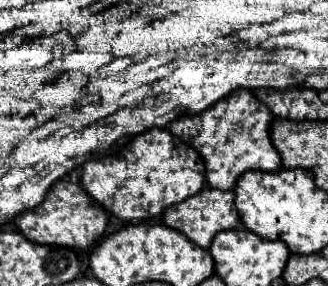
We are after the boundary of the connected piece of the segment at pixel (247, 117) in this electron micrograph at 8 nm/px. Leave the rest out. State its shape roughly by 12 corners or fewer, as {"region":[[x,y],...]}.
{"region":[[239,88],[169,130],[201,154],[211,188],[281,168],[273,112]]}

